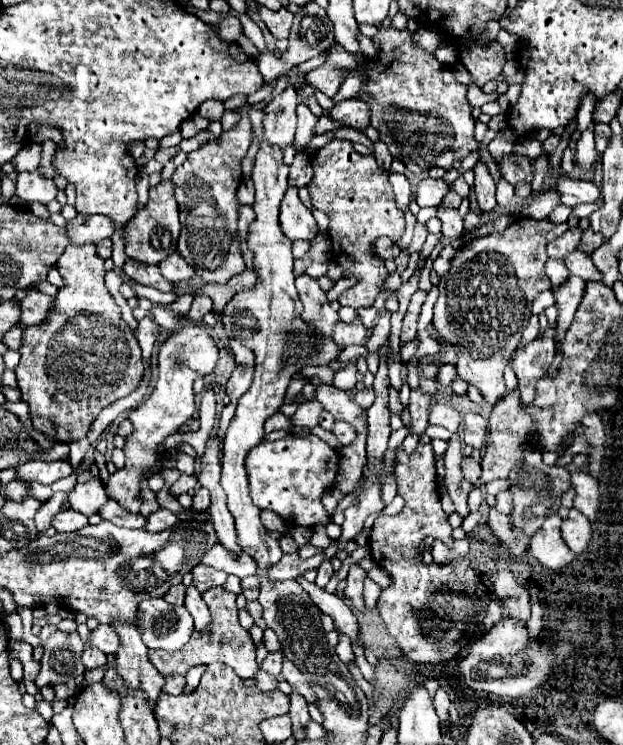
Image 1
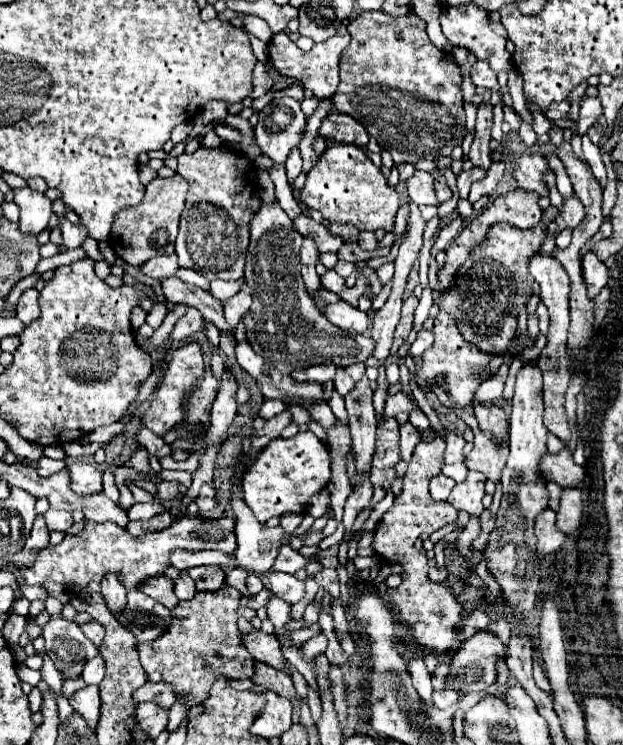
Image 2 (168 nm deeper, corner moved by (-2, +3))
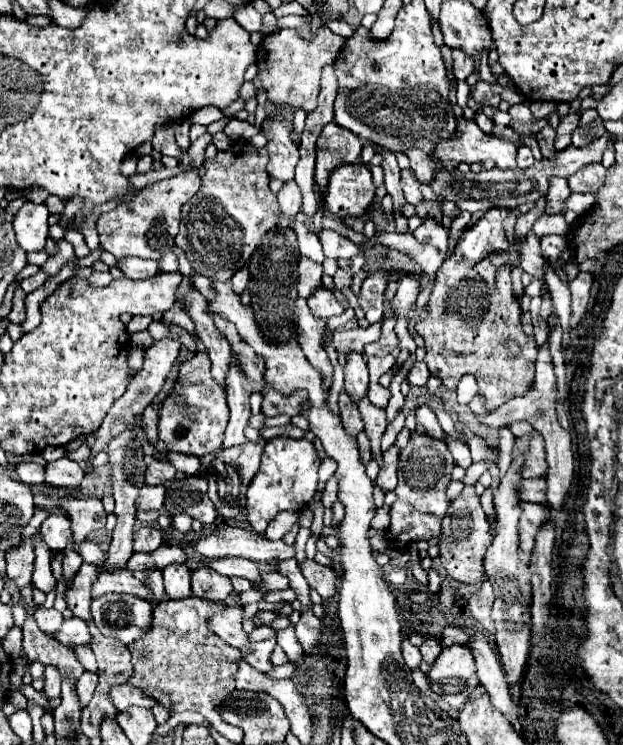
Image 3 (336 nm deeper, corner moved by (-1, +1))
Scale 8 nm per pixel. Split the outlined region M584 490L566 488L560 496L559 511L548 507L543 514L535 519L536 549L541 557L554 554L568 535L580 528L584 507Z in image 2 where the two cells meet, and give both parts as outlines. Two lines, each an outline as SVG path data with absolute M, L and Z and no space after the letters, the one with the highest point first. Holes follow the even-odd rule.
M564 489L562 496L560 496L559 511L556 512L556 525L560 532L570 535L580 528L584 501L583 489Z
M548 507L535 519L535 537L537 553L541 557L554 554L568 540L568 535L557 529L556 512L552 508Z

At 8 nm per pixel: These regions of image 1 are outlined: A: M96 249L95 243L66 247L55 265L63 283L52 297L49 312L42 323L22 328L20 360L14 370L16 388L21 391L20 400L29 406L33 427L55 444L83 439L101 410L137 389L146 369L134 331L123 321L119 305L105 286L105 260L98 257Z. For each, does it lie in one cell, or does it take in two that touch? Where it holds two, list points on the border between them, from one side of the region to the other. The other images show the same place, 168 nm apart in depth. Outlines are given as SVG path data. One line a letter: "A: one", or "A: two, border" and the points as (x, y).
A: one

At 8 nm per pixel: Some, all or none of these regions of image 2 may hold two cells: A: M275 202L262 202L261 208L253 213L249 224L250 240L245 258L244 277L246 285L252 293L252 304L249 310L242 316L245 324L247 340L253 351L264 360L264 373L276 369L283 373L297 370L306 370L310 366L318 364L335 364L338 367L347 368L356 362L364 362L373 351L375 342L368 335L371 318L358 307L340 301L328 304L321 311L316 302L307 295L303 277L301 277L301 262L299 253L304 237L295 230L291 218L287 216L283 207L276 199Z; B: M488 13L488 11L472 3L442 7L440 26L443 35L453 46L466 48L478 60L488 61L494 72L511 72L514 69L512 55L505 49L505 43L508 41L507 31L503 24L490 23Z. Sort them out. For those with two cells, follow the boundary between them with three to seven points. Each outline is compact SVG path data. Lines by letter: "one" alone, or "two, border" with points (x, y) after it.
A: two, border (323, 311), (322, 313), (332, 323), (343, 330), (366, 334)
B: one

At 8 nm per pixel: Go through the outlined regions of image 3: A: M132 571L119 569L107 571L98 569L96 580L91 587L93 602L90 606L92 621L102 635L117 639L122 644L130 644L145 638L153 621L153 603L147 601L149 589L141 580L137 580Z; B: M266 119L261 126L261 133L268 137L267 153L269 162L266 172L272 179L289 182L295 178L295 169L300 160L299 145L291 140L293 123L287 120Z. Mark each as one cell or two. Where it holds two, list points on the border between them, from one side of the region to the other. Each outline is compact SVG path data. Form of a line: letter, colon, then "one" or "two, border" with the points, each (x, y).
A: two, border (93, 598), (107, 592), (120, 592), (146, 599)
B: one

